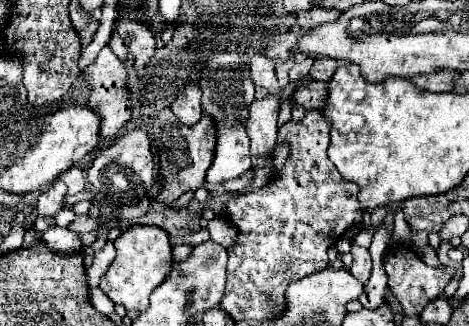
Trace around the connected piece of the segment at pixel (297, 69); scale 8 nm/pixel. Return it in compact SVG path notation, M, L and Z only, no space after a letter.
M305 57L303 61L295 63L295 67L289 71L289 81L291 81L291 83L297 83L297 81L301 81L303 77L307 77L311 65L313 65L313 57Z

